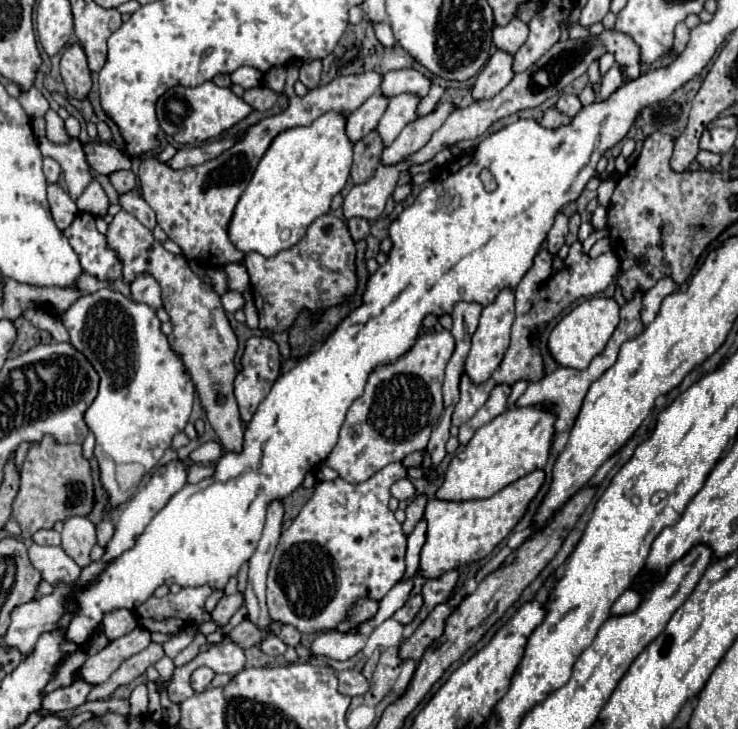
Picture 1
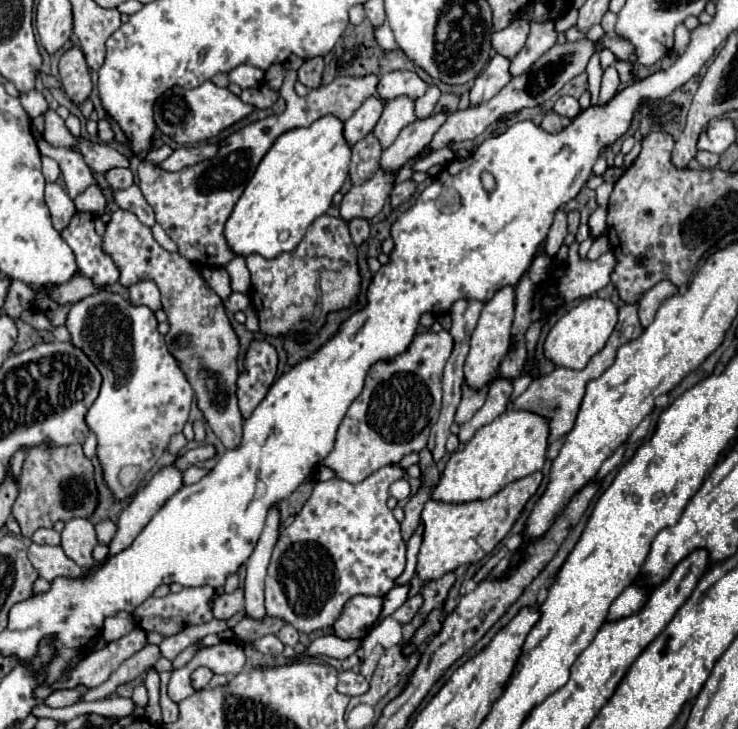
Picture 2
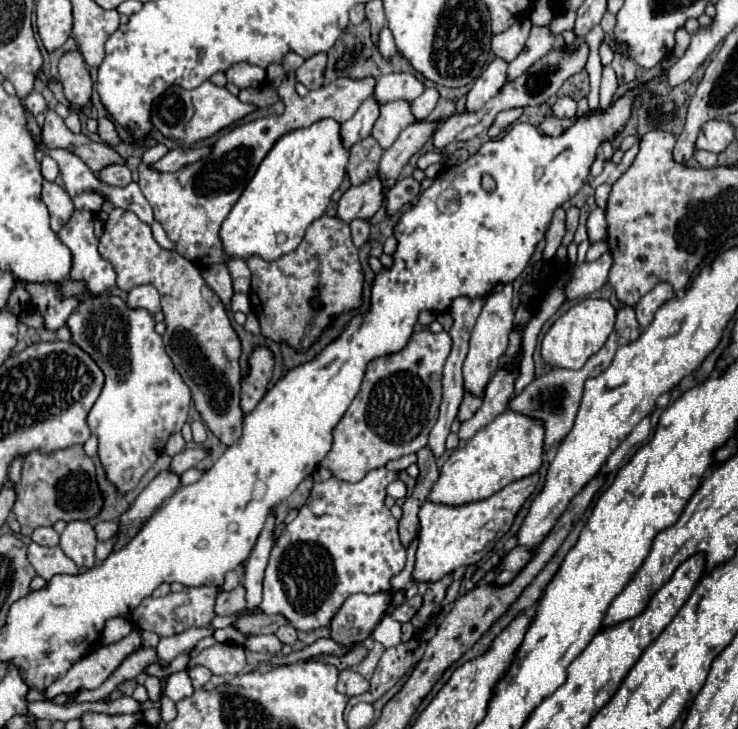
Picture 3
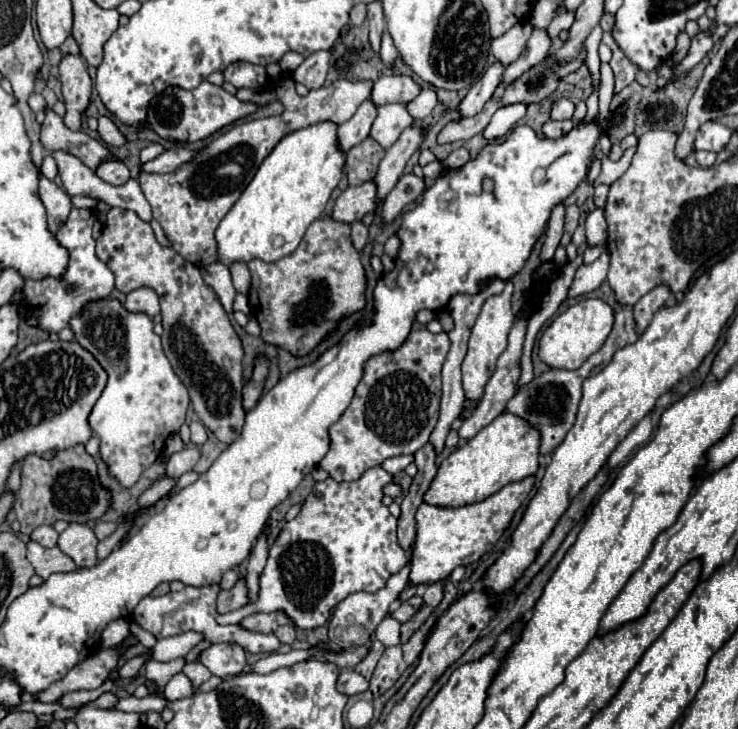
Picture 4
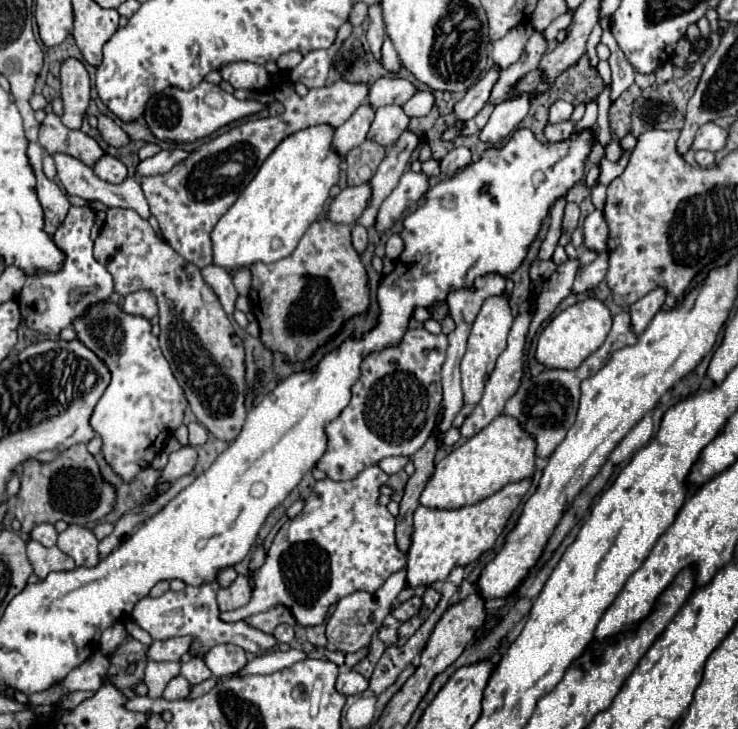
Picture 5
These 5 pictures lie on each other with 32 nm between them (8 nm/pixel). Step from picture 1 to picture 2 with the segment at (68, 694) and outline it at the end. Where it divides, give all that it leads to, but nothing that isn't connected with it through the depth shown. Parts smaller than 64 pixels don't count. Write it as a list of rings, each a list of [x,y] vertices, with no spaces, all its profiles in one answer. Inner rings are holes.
[[[78,684],[76,688],[70,688],[70,690],[58,690],[58,692],[52,692],[44,704],[50,706],[50,708],[64,708],[64,706],[72,706],[72,704],[78,704],[82,702],[82,696],[88,692],[88,688],[84,688],[84,684]]]

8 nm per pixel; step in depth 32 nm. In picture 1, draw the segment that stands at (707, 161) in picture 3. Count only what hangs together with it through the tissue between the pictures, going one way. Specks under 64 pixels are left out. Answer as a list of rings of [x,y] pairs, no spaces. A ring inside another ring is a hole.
[[[700,150],[698,158],[696,158],[706,170],[714,170],[718,164],[720,164],[720,156],[714,154],[714,152],[706,152],[706,150]]]

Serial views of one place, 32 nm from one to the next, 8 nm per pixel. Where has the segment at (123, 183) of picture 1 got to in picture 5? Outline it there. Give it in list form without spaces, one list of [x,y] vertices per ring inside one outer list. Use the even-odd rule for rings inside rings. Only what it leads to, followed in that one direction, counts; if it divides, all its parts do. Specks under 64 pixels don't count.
[[[110,154],[102,156],[102,162],[96,162],[94,172],[96,172],[98,178],[102,178],[102,180],[106,180],[110,184],[122,184],[128,178],[126,166],[118,158],[114,158]]]

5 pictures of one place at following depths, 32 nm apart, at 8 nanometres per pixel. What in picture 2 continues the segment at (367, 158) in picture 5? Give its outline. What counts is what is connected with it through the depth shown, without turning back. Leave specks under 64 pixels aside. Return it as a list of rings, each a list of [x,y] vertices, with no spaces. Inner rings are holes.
[[[368,134],[360,142],[352,146],[352,162],[350,162],[350,180],[354,184],[366,182],[380,168],[382,146],[374,134]]]

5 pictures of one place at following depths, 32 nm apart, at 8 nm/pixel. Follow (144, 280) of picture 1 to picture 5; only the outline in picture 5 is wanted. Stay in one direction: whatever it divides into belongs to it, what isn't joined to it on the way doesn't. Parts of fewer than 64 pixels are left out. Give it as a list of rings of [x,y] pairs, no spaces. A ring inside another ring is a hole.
[[[148,290],[132,292],[132,294],[126,296],[122,308],[128,314],[138,314],[138,316],[154,318],[156,316],[156,296],[152,296],[152,292],[148,292]]]

